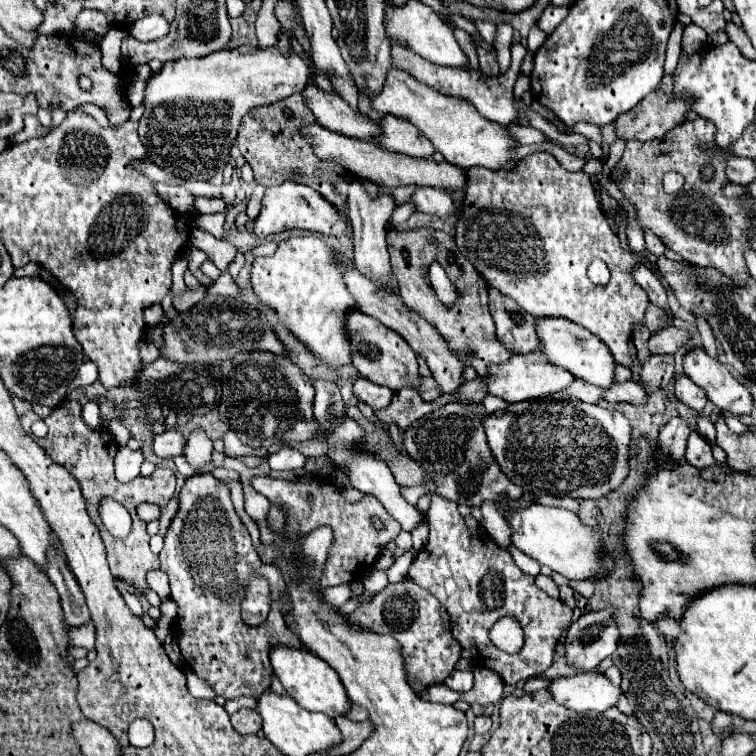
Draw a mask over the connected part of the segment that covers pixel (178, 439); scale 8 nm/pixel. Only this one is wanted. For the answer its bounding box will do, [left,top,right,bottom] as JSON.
[154,428,186,458]

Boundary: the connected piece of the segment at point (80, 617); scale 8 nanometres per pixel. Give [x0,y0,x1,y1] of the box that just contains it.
[48,558,90,626]

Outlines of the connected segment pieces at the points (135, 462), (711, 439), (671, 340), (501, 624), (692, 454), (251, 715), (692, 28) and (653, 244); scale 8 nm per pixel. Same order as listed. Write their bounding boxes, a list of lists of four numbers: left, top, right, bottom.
[[116,446,144,482],[698,417,716,446],[648,326,692,354],[490,616,524,654],[686,430,714,468],[232,708,262,734],[682,24,706,54],[644,230,668,256]]

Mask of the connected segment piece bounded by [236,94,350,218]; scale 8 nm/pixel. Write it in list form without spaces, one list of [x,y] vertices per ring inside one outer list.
[[[292,94],[276,104],[260,106],[247,113],[242,118],[242,128],[238,130],[236,142],[242,156],[252,166],[254,178],[258,184],[274,186],[274,184],[292,180],[292,182],[312,186],[322,198],[328,198],[328,202],[332,202],[332,206],[336,206],[336,210],[340,210],[344,218],[348,218],[346,206],[348,206],[348,174],[350,172],[316,158],[312,144],[300,132],[304,124],[316,124],[316,118],[312,110],[308,108],[304,96]]]

